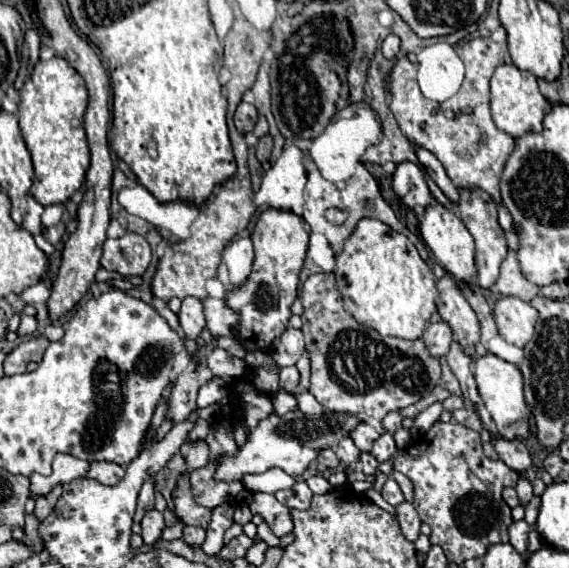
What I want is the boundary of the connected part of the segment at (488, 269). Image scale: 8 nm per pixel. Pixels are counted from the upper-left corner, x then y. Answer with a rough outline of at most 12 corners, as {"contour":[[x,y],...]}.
{"contour":[[460,189],[454,213],[476,243],[478,285],[490,289],[508,247],[494,199]]}

